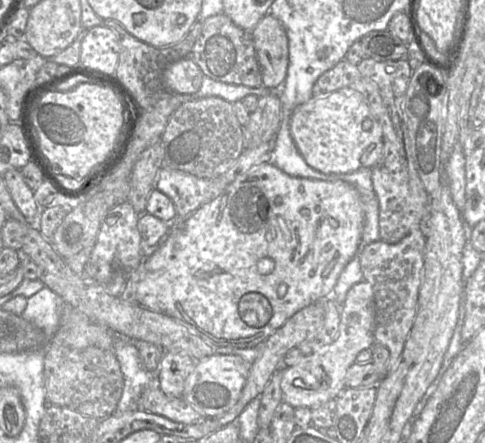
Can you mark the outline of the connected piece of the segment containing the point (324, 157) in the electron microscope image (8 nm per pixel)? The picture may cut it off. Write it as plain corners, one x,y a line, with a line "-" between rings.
341,88
324,96
313,96
297,106
290,118
290,134
307,164
324,174
373,168
382,158
382,127
365,96
355,89

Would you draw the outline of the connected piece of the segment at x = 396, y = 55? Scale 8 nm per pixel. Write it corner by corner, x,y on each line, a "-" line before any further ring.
388,29
371,31
359,40
365,50
365,58
377,61
407,60
407,44

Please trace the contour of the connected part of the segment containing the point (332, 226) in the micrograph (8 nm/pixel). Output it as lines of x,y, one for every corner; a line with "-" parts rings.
273,162
260,164
187,218
170,223
168,234
144,258
138,304
174,318
210,345
262,345
295,313
317,299
331,297
339,275
358,250
364,217
364,204
353,185
294,177

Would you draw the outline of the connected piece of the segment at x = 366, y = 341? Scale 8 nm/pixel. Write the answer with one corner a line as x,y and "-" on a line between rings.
365,280
353,285
341,306
339,334
329,345
305,355
296,365
284,368
281,380
283,402
297,407
316,408
330,400
346,387
348,368
355,363
356,356
374,345
376,327
375,300
372,286

